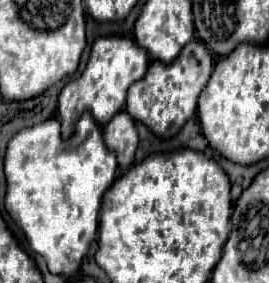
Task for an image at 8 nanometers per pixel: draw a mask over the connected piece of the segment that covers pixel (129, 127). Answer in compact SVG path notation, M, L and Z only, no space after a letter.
M125 110L115 114L115 118L111 118L107 126L103 126L103 138L105 138L105 146L117 154L119 168L123 170L129 168L133 164L139 136L131 116Z

